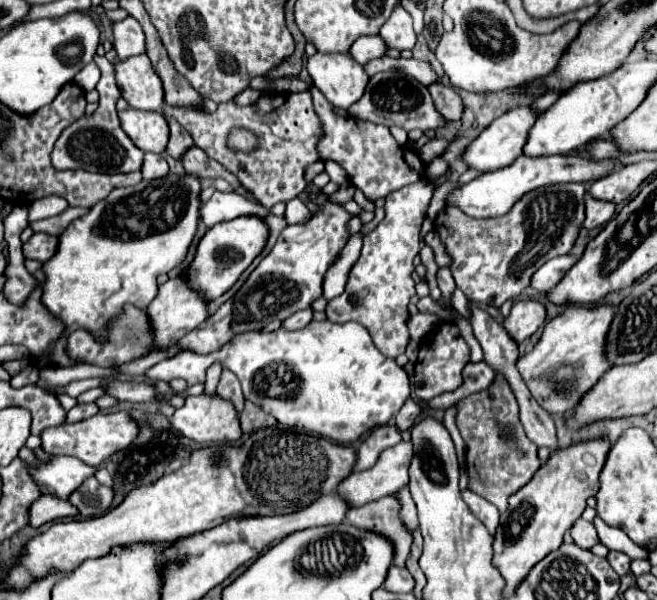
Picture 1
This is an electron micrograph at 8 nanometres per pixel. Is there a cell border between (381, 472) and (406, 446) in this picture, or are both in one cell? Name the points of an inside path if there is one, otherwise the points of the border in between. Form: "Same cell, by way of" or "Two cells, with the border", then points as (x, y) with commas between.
Same cell, by way of (394, 459)

